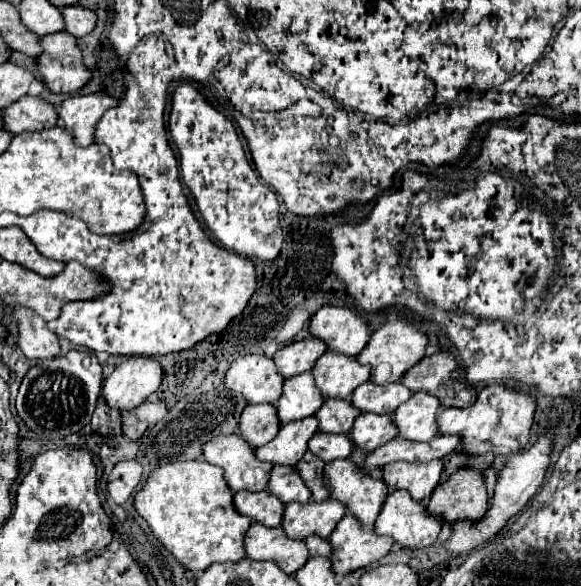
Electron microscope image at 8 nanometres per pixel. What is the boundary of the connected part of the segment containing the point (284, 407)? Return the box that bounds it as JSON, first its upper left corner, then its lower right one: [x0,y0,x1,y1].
[277,373,325,423]

